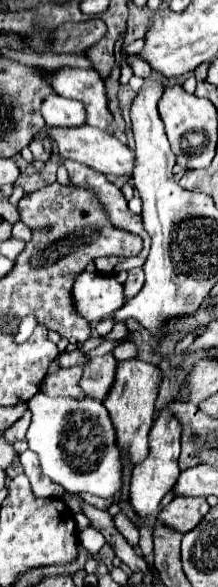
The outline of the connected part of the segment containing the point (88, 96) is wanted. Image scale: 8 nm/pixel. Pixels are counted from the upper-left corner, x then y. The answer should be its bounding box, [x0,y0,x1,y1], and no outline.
[50,67,114,129]

